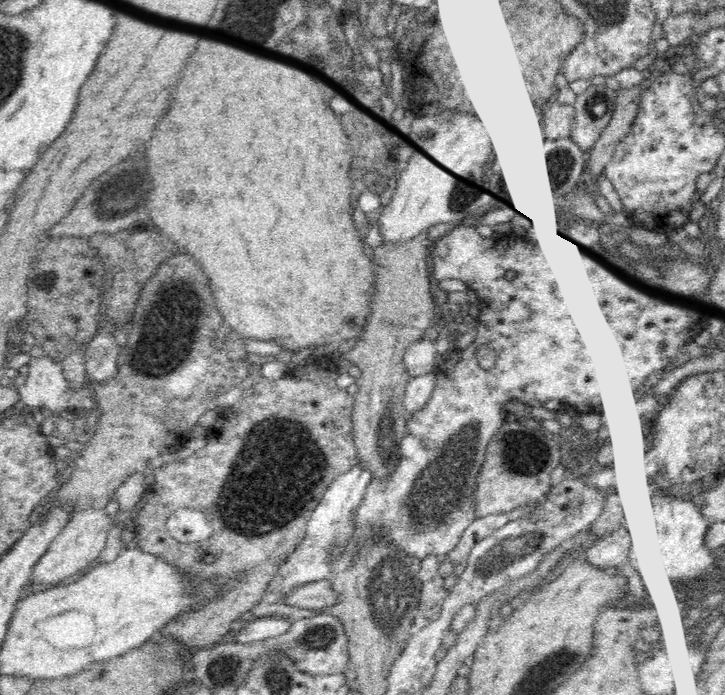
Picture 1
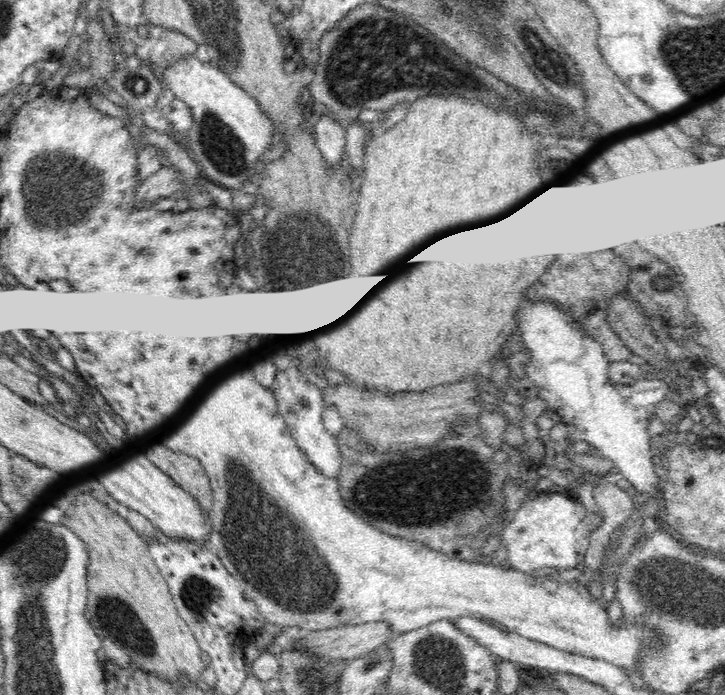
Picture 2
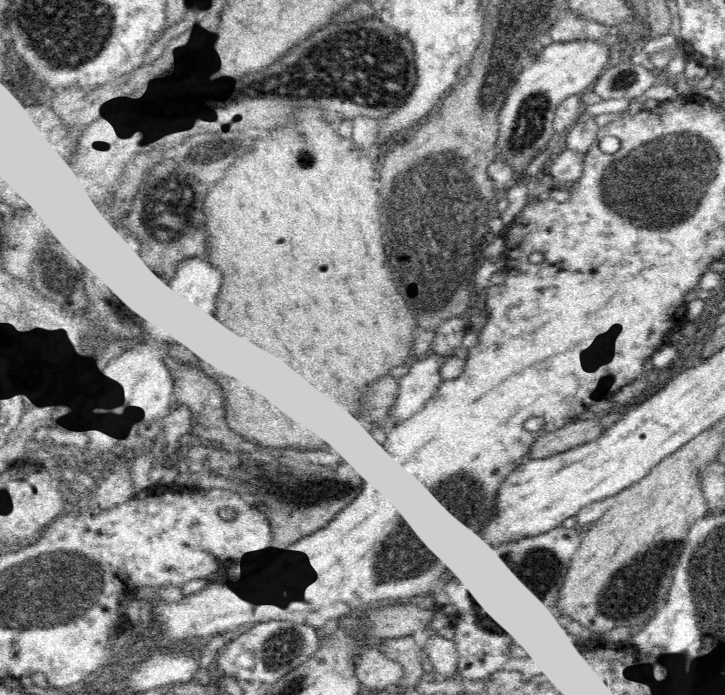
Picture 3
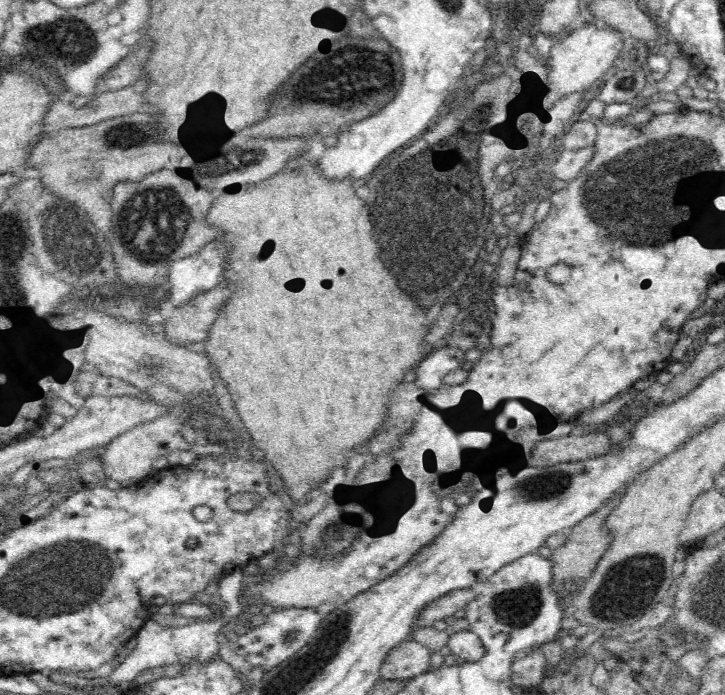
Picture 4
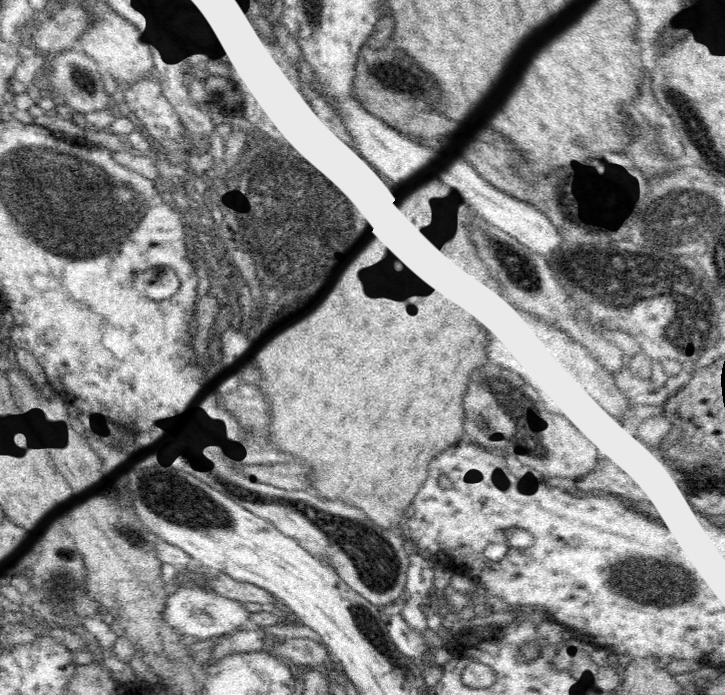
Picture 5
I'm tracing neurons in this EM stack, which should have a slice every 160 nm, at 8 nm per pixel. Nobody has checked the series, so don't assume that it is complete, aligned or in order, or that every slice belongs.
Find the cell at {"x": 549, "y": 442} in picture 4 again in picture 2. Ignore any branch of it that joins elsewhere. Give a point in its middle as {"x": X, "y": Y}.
{"x": 191, "y": 475}

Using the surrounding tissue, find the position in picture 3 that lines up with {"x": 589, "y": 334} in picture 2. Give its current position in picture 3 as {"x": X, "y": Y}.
{"x": 125, "y": 341}

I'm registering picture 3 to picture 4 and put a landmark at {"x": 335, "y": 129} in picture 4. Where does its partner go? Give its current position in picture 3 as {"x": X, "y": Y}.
{"x": 345, "y": 118}

